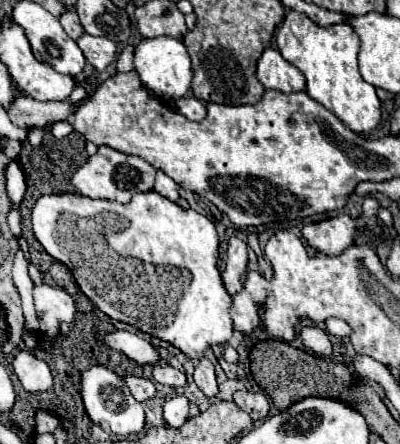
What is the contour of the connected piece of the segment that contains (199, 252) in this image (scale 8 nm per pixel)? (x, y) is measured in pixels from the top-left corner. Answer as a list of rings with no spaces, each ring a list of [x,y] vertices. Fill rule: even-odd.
[[[156,191],[136,193],[128,205],[90,199],[78,193],[54,193],[42,195],[36,201],[32,209],[32,231],[40,245],[72,271],[84,295],[108,317],[172,343],[190,359],[200,357],[208,345],[224,345],[232,337],[232,297],[224,289],[218,271],[214,223],[204,215],[192,209],[186,211]]]

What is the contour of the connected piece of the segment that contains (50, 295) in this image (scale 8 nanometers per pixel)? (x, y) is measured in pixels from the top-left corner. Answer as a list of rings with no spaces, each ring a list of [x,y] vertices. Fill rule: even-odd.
[[[40,285],[34,287],[34,305],[40,315],[40,333],[54,337],[60,329],[60,321],[76,319],[76,303],[62,287]]]

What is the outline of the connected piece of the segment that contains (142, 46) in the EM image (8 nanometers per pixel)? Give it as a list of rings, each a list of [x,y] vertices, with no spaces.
[[[174,37],[142,39],[134,51],[134,67],[136,67],[142,83],[156,97],[160,97],[164,101],[176,101],[176,99],[184,97],[190,89],[190,81],[192,81],[190,57],[188,57],[188,51],[180,39],[174,39]]]

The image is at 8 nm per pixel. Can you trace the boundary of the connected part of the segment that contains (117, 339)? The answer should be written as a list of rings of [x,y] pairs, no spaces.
[[[116,331],[104,337],[104,343],[112,349],[124,353],[128,359],[140,363],[140,365],[154,365],[160,361],[160,353],[156,347],[146,341],[142,335],[130,333],[130,331]]]

